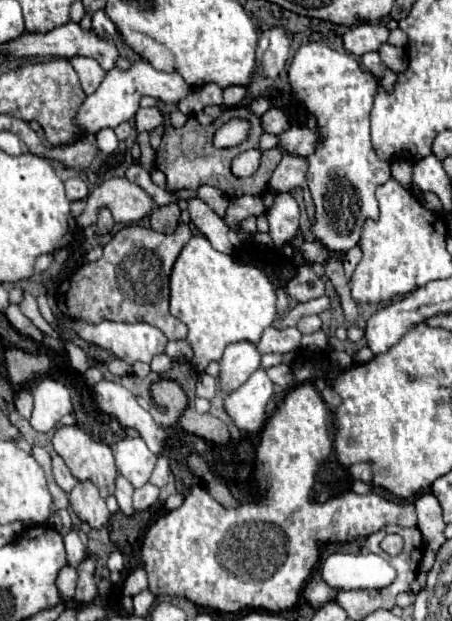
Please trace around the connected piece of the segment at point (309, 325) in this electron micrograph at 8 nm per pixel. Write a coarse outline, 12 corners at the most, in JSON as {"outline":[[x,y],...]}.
{"outline":[[303,316],[297,328],[303,334],[317,332],[321,328],[319,316]]}

